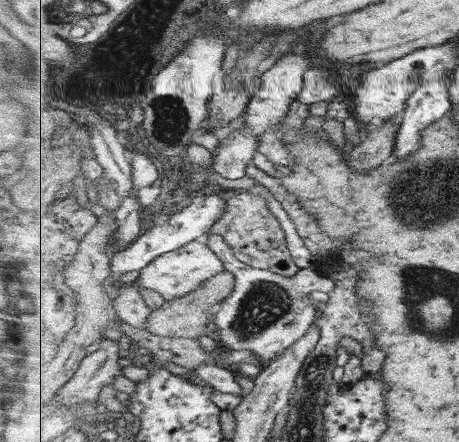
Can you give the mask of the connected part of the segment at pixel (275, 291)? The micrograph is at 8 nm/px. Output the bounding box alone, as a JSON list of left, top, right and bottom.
[208,235,334,369]

